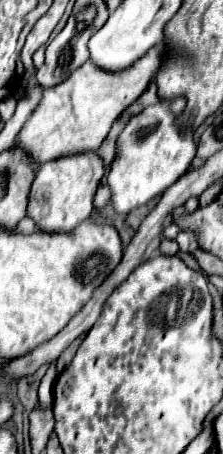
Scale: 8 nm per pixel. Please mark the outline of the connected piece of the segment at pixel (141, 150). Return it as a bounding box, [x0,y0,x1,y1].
[108,99,196,213]

